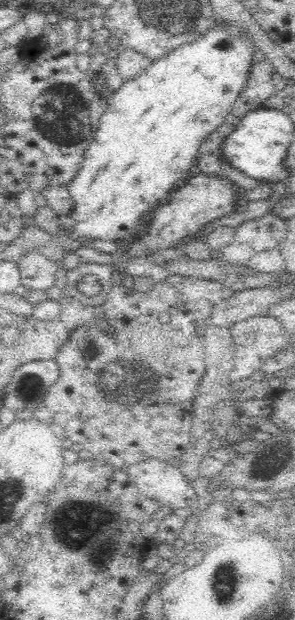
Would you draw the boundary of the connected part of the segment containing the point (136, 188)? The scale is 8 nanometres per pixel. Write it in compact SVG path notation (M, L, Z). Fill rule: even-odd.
M224 20L219 21L205 35L202 35L195 43L185 44L178 47L175 51L168 53L160 59L153 60L144 70L142 75L131 80L126 80L119 88L108 97L105 102L105 110L100 116L97 123L94 139L86 148L81 161L78 173L74 179L67 184L67 189L73 201L73 208L68 215L57 217L59 228L67 233L67 236L74 241L118 241L124 237L130 237L138 227L138 221L147 218L151 212L156 209L158 201L164 199L168 195L168 191L181 179L186 179L190 167L196 163L197 153L202 141L210 135L217 127L225 123L224 117L228 115L238 96L242 93L252 63L254 63L254 51L258 49L258 45L254 45L254 40L246 36L246 32L242 32L238 25L232 25Z

